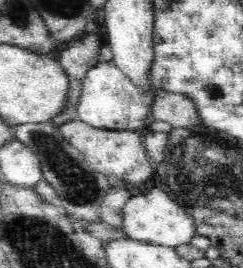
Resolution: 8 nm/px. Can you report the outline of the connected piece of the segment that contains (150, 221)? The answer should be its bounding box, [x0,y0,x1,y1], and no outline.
[122,187,196,249]

